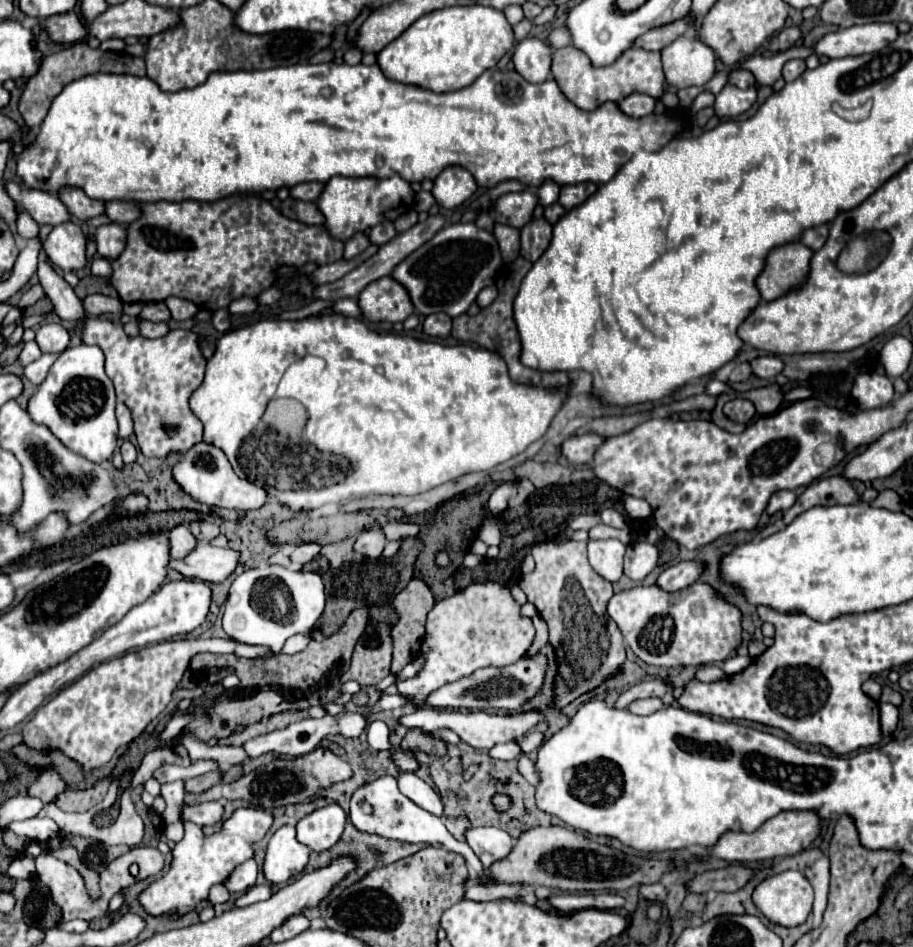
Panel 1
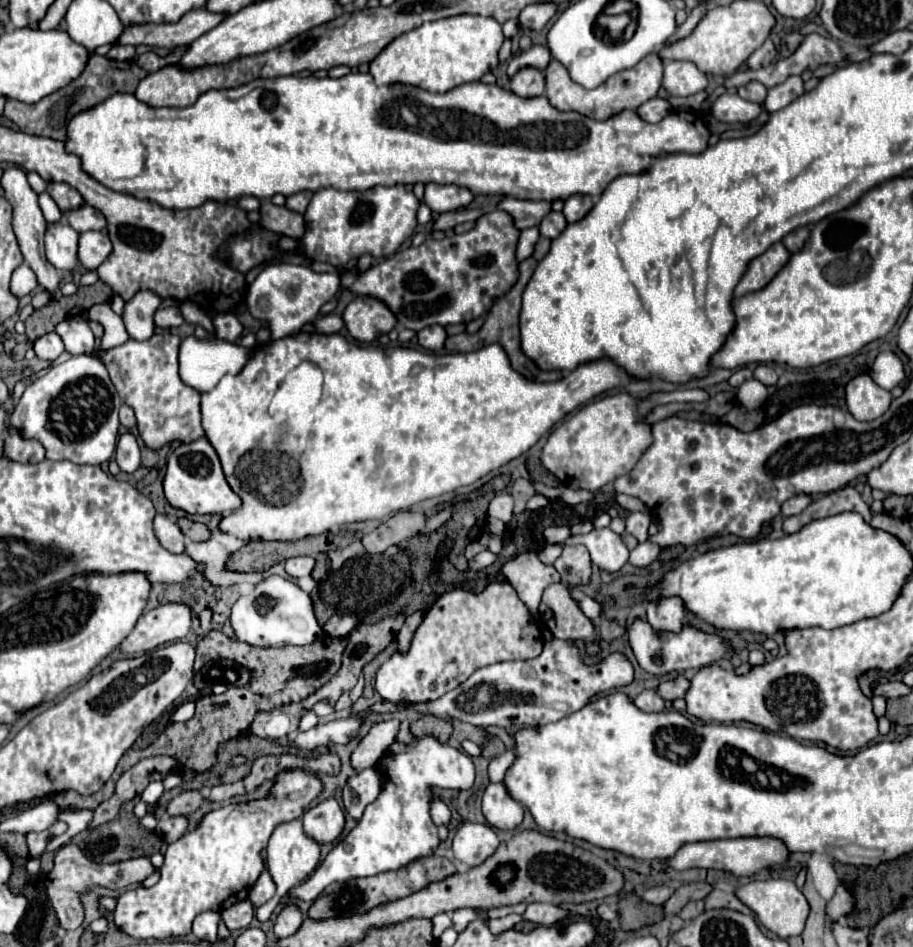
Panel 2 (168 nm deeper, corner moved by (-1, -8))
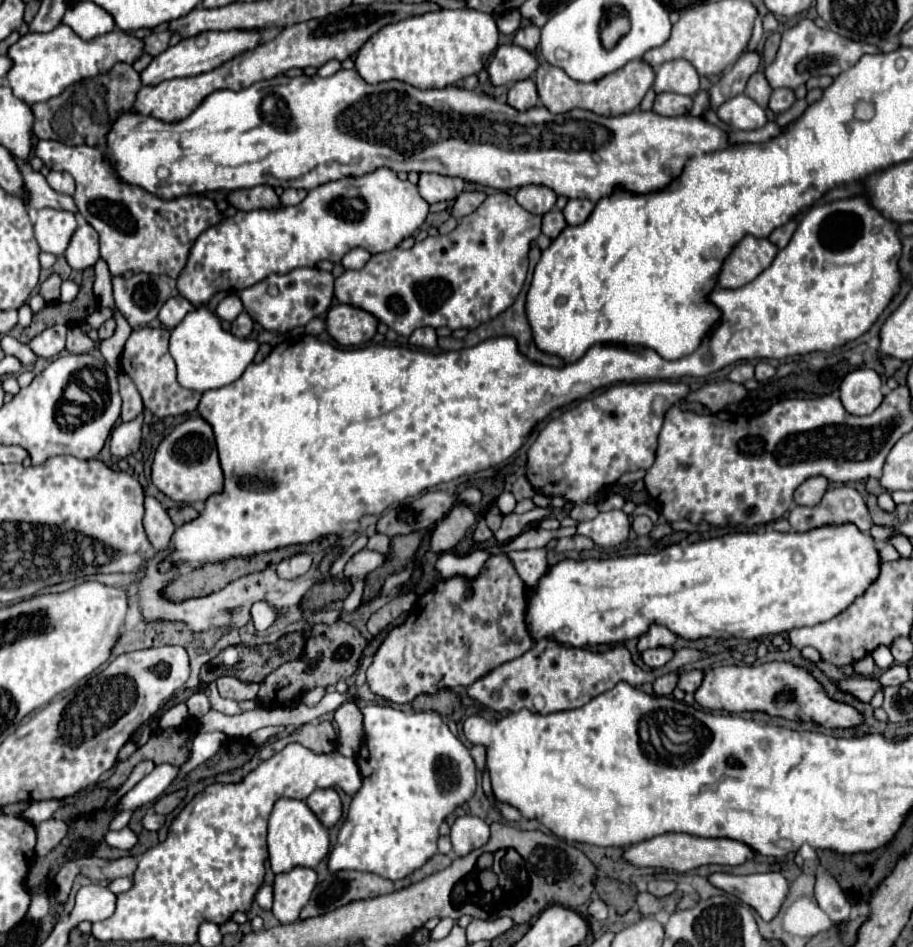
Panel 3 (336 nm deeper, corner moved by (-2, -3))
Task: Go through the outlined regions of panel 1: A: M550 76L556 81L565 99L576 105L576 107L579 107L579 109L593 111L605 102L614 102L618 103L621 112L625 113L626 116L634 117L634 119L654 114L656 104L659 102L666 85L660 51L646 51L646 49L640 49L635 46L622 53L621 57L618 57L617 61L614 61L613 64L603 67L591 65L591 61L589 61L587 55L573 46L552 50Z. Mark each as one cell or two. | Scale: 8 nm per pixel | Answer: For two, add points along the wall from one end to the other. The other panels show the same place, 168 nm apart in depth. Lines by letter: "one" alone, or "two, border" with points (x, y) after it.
A: two, border (658, 100), (644, 92), (631, 92), (618, 104)

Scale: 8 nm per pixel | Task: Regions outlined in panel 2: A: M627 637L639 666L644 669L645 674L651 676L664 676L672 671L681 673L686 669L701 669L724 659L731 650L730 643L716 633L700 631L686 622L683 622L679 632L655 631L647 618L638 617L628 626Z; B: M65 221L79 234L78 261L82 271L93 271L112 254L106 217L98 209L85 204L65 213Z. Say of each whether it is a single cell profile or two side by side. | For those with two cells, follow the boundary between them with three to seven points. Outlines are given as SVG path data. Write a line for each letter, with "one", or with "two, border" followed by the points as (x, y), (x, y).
A: one
B: two, border (106, 230), (85, 230), (79, 234)

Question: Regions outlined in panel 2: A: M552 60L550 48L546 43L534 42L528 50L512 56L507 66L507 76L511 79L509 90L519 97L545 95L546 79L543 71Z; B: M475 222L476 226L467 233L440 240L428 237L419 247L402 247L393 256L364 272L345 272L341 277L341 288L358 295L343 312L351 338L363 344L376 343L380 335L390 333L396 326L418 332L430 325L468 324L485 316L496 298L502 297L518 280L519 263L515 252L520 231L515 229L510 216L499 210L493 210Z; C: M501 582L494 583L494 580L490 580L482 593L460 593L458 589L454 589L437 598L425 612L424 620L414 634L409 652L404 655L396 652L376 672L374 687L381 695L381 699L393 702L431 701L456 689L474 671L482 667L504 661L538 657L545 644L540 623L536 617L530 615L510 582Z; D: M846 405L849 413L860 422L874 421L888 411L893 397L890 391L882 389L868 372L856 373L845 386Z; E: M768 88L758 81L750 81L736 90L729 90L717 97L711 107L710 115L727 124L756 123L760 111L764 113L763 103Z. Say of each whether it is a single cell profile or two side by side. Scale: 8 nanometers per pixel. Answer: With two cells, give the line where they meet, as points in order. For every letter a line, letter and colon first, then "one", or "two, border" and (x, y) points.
A: two, border (542, 72), (537, 67), (522, 66), (511, 78)
B: two, border (358, 296), (360, 294), (371, 295), (383, 300), (389, 306), (398, 325)
C: one
D: one
E: two, border (734, 90), (744, 98), (758, 102), (762, 106)

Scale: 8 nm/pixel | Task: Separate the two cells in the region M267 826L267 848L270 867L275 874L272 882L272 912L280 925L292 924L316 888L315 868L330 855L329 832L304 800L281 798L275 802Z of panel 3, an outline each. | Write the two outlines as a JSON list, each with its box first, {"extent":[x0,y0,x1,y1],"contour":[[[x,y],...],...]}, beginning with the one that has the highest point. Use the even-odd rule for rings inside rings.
[{"extent":[267,798,330,874],"contour":[[[281,798],[275,802],[267,826],[267,848],[274,874],[289,872],[297,866],[316,868],[330,855],[329,832],[304,800]]]},{"extent":[272,866,317,925],"contour":[[[297,866],[289,872],[275,874],[272,882],[272,912],[280,925],[292,924],[300,919],[300,913],[316,888],[317,874],[314,868]]]}]

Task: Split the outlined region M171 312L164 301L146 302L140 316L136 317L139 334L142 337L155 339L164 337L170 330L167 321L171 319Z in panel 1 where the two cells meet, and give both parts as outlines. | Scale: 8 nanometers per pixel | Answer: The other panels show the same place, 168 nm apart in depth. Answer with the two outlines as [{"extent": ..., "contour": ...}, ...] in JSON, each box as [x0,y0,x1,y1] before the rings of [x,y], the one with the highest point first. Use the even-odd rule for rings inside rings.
[{"extent":[140,301,172,322],"contour":[[[164,301],[146,302],[145,307],[143,307],[141,311],[140,317],[142,317],[142,320],[152,322],[167,322],[172,318],[171,312],[169,312]]]},{"extent":[135,316,170,339],"contour":[[[138,316],[135,318],[139,329],[139,334],[142,337],[155,339],[158,337],[164,337],[165,334],[170,330],[167,322],[152,322],[142,320],[142,317]]]}]

